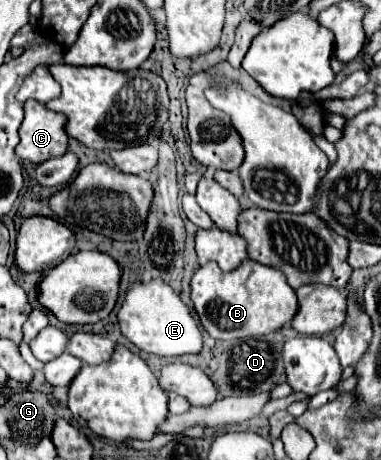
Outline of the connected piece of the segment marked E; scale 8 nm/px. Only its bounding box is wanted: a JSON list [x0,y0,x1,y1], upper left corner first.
[117,279,201,357]

